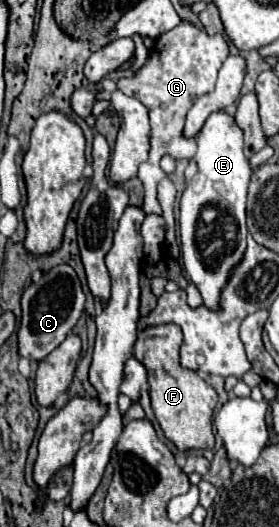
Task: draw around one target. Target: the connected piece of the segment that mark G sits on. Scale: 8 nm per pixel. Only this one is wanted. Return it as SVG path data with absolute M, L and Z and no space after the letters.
M179 23L177 27L173 27L171 31L155 39L155 45L151 49L145 67L133 79L121 79L117 83L117 87L125 95L139 99L149 109L151 151L149 151L149 159L139 167L139 175L137 175L145 185L143 211L157 211L157 215L161 215L161 205L157 201L157 189L155 189L157 183L165 177L165 173L159 167L161 157L171 155L175 161L193 159L197 151L197 143L195 139L183 135L185 115L201 95L207 95L215 89L217 71L221 69L227 55L229 55L229 43L223 33L209 35L191 23Z

